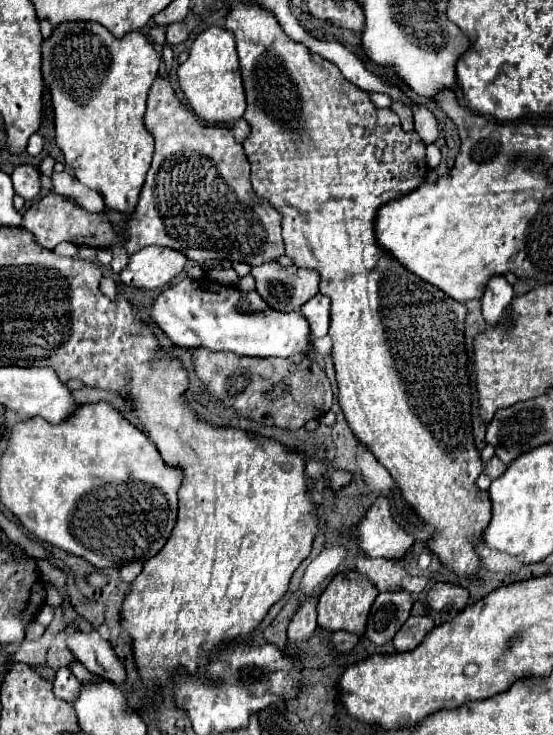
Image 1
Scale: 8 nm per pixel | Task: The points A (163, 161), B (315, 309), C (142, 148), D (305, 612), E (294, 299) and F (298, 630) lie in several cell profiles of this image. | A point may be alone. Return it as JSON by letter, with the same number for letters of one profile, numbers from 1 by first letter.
{"A":1,"B":2,"C":3,"D":4,"E":5,"F":4}

